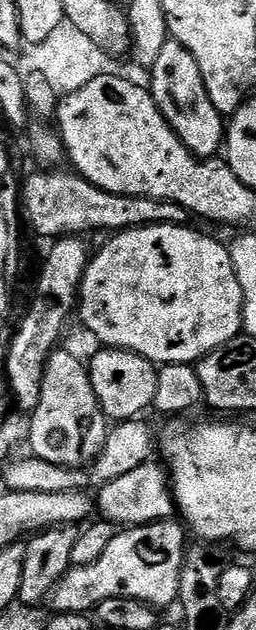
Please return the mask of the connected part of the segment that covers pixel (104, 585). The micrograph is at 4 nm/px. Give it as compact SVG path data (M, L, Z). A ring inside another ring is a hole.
M178 519L159 520L155 524L127 526L116 531L113 542L109 542L105 554L89 566L72 566L59 579L55 591L49 597L51 612L90 613L96 604L109 598L133 598L164 610L179 598L185 543L185 528Z

